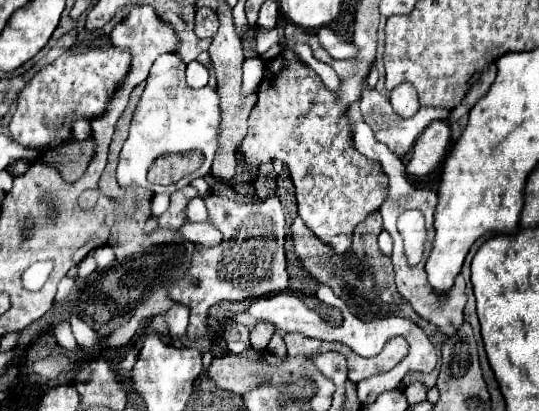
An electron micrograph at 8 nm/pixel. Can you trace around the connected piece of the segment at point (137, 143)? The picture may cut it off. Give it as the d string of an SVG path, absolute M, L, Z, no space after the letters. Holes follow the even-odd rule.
M165 53L155 59L151 73L147 77L147 87L143 97L133 113L129 137L123 143L119 165L117 165L117 181L121 187L139 187L151 189L155 193L173 193L185 185L189 185L195 177L205 177L211 171L211 163L217 151L217 129L221 121L219 111L219 93L209 85L205 89L191 89L185 81L185 63L177 53ZM183 151L201 151L203 165L185 175L179 183L169 187L153 185L147 181L147 171L151 163L159 155L167 153L183 153Z

